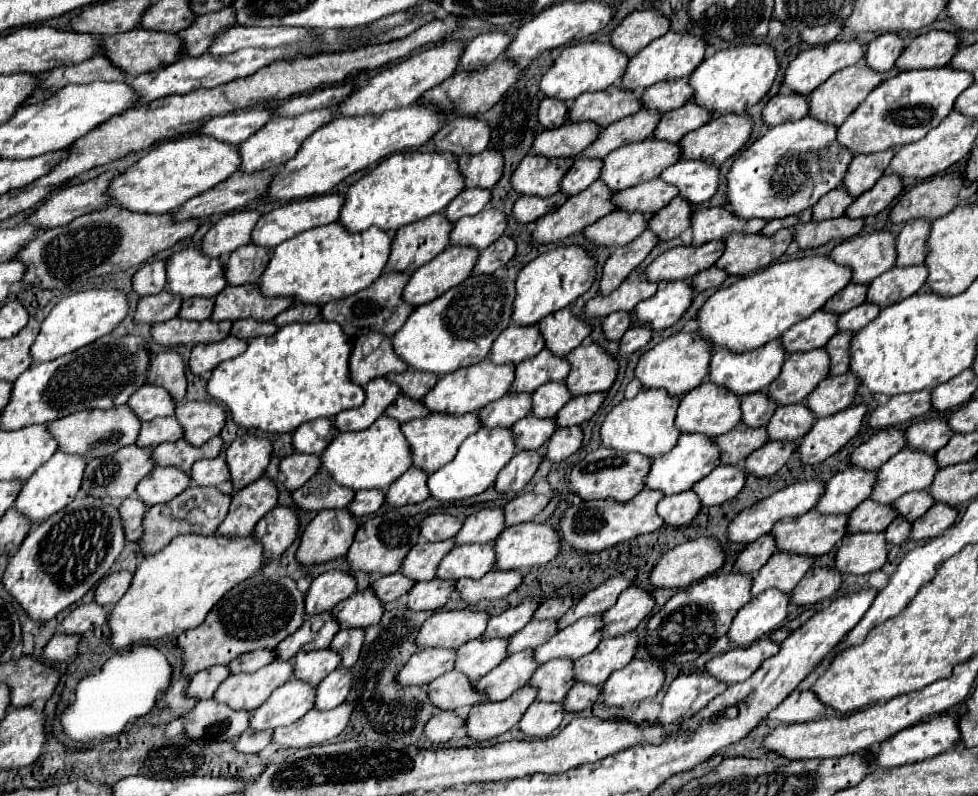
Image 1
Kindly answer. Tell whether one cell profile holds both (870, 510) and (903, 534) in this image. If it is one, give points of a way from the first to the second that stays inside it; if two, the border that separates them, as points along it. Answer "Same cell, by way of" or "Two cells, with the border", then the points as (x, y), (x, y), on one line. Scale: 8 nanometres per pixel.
Two cells, with the border (885, 531), (889, 527), (889, 524), (891, 524), (891, 522), (893, 522), (895, 518), (898, 518), (898, 516)

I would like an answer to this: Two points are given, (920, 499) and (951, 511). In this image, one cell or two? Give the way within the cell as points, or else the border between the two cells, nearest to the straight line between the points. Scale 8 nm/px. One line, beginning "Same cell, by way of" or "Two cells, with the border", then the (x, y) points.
Two cells, with the border (912, 522), (915, 522), (917, 518), (920, 518), (925, 512), (932, 509), (936, 502)

